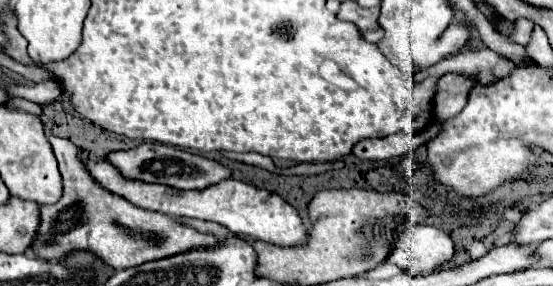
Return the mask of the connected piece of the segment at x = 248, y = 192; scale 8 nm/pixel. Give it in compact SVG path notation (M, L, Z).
M87 162L89 172L93 178L113 194L123 196L131 204L145 208L145 210L155 210L163 212L169 216L189 216L189 218L203 218L211 222L221 222L229 230L241 236L251 236L255 240L263 240L275 246L303 246L309 238L309 232L299 218L297 210L285 202L279 194L255 188L253 184L235 180L235 178L225 178L219 184L207 186L205 190L177 190L169 188L163 184L147 184L139 180L125 180L109 162Z

